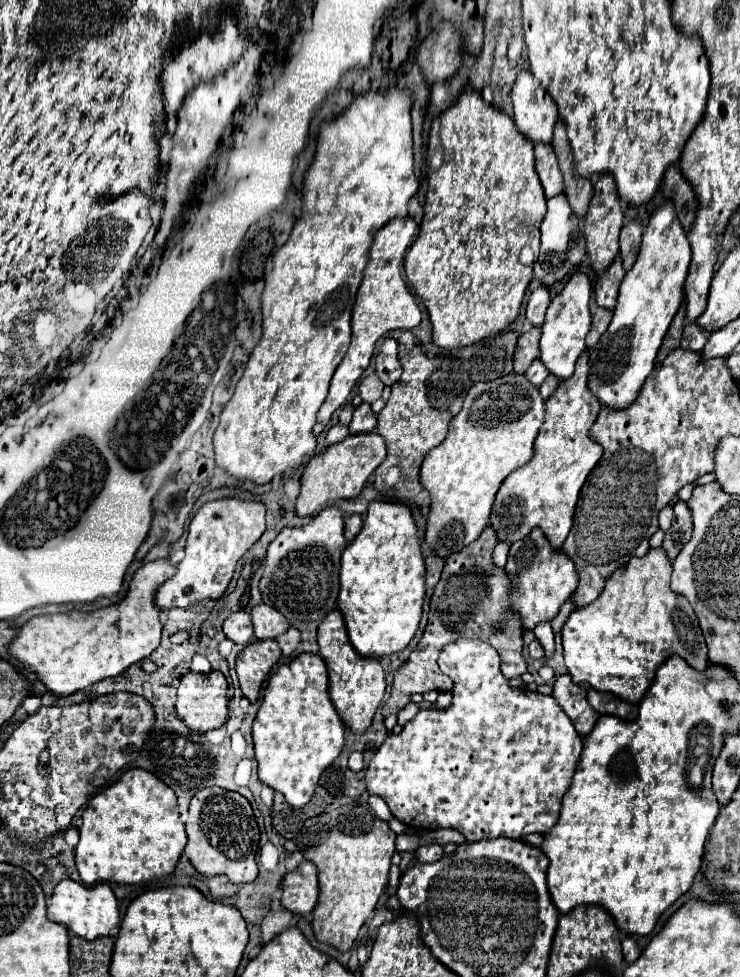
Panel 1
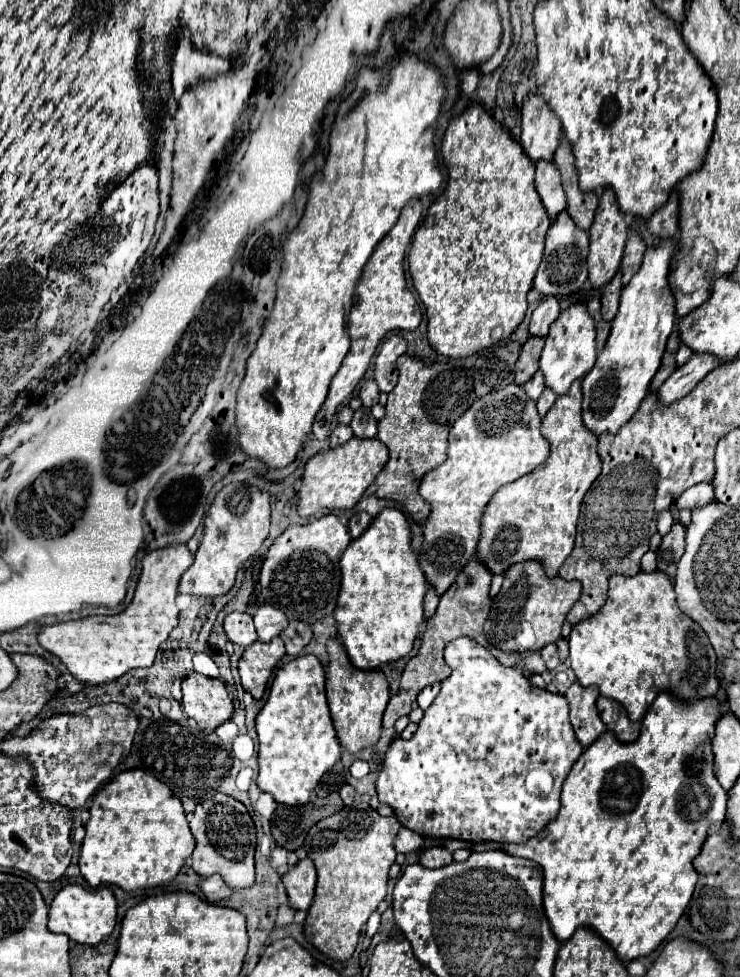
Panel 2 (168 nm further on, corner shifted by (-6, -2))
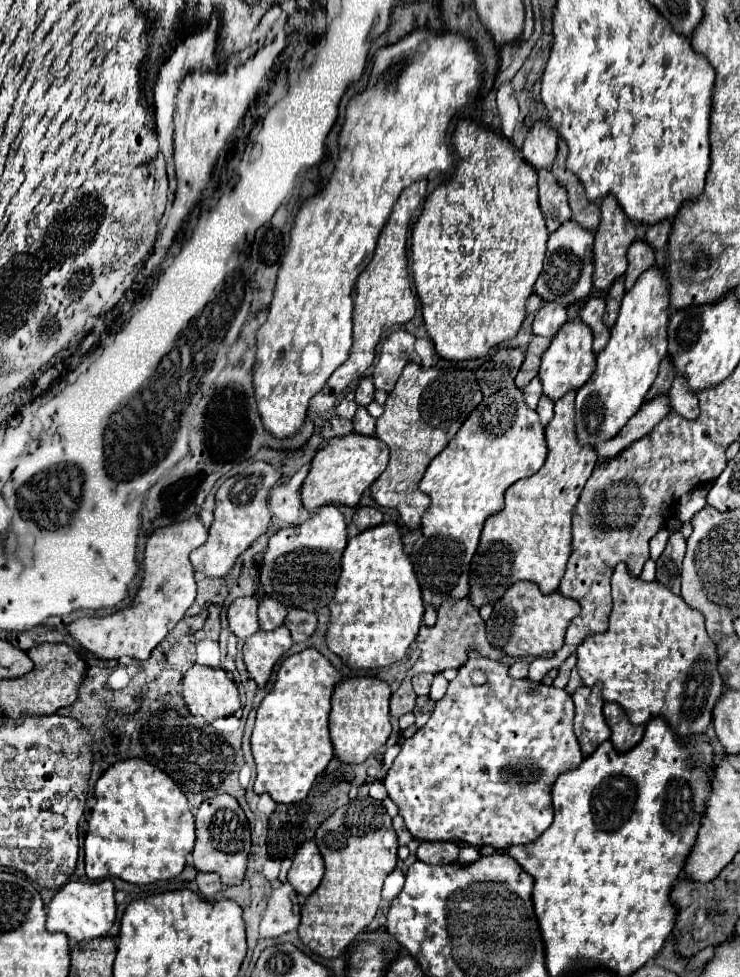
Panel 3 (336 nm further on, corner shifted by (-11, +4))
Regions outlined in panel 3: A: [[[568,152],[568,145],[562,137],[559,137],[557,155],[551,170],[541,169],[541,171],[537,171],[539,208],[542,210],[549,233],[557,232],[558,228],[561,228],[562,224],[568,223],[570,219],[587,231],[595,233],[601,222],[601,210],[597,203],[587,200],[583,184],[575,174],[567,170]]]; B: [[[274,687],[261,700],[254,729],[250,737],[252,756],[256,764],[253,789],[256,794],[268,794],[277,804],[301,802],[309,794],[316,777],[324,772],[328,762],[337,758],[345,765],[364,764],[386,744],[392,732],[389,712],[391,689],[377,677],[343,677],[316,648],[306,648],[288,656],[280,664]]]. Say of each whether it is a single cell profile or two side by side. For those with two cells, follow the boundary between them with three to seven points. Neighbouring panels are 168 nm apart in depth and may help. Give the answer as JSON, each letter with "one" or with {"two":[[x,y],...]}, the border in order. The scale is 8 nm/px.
{"A":{"two":[[551,170],[554,179],[566,194],[571,218]]},"B":{"two":[[344,678],[333,689],[328,714],[329,738],[333,747],[334,757]]}}

